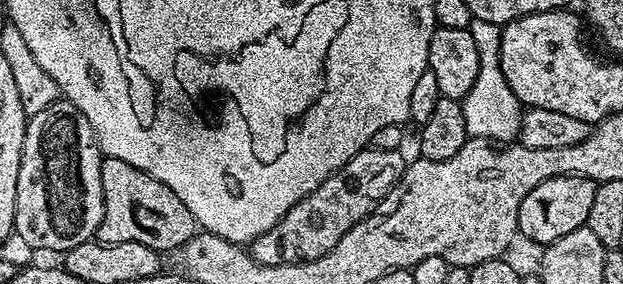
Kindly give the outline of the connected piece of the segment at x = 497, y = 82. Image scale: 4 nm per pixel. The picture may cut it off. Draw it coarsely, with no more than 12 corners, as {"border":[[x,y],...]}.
{"border":[[472,18],[468,136],[514,140],[524,108],[499,60],[500,24]]}

